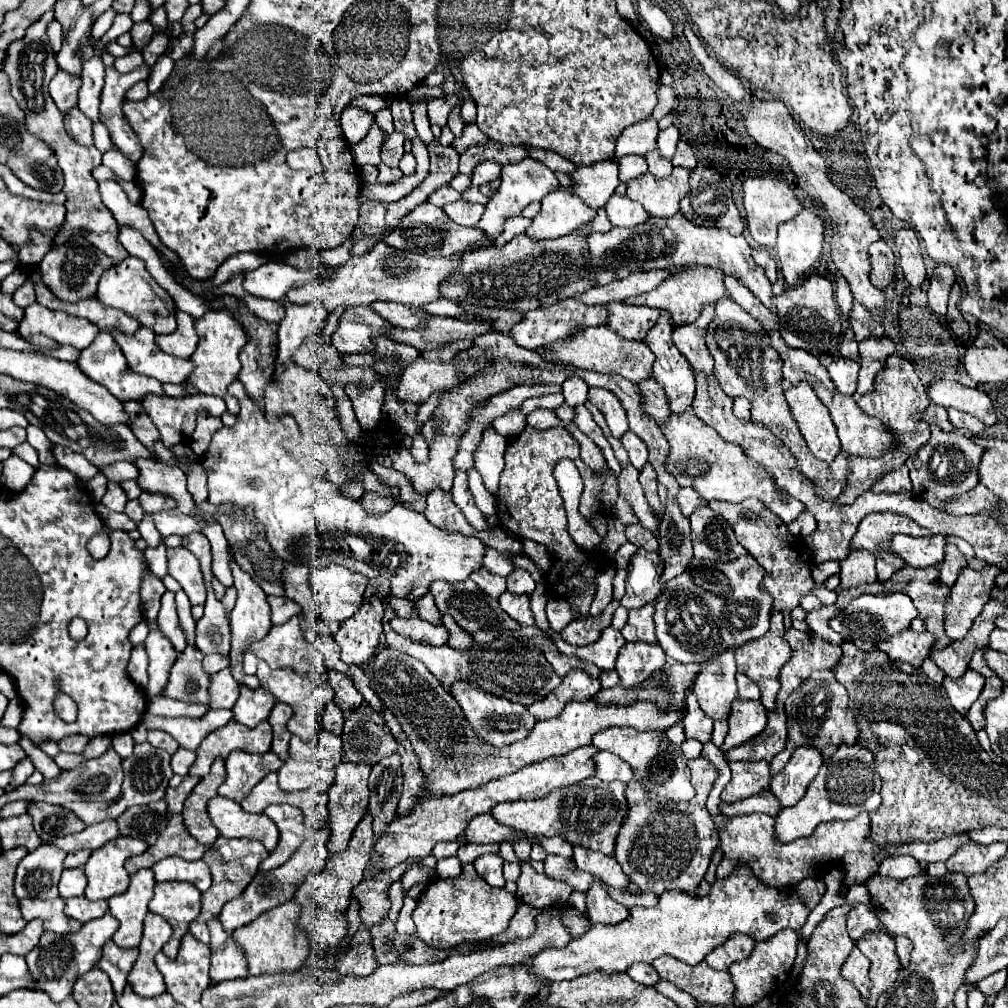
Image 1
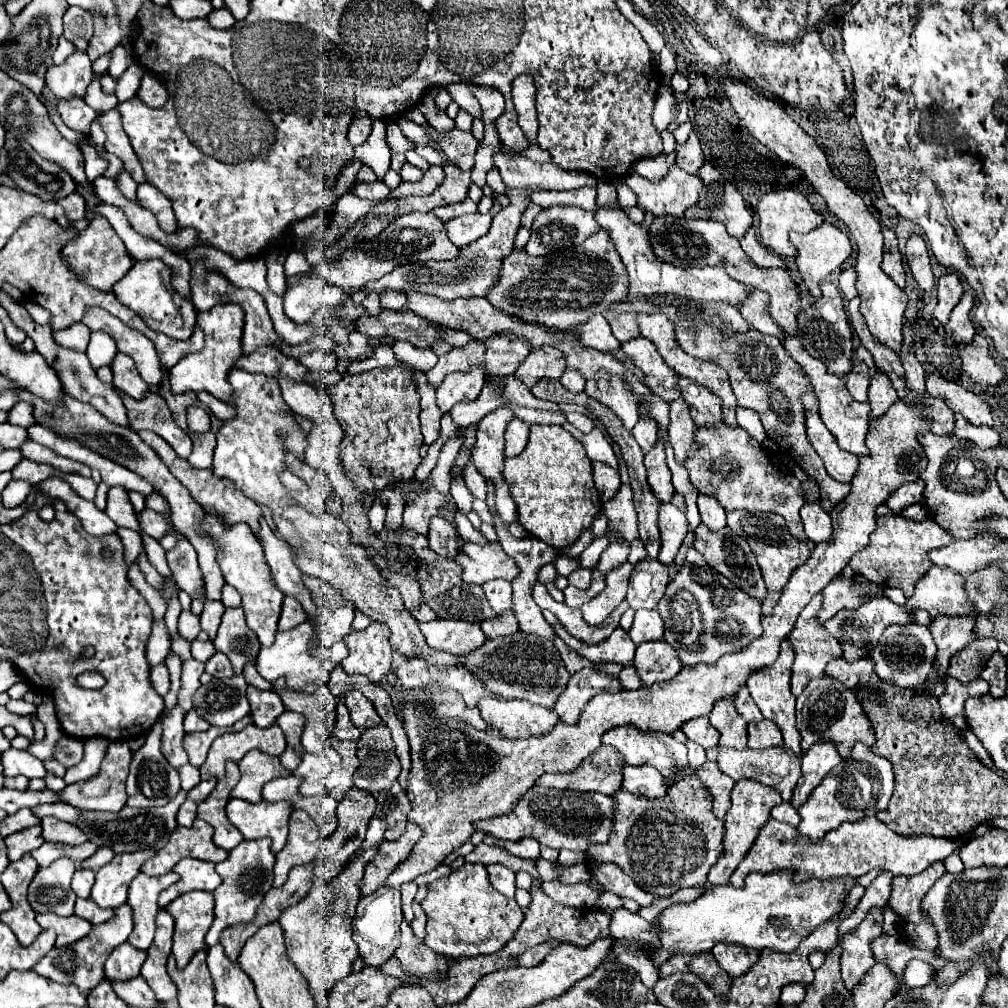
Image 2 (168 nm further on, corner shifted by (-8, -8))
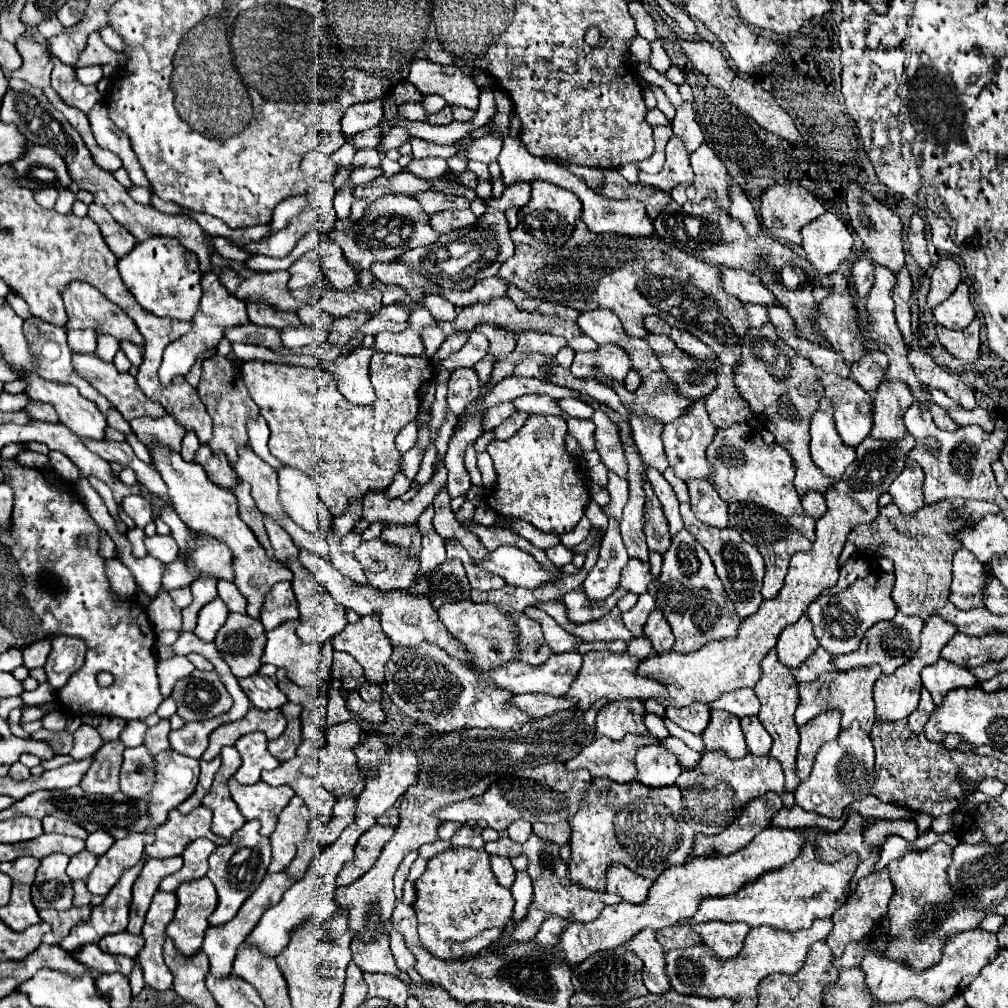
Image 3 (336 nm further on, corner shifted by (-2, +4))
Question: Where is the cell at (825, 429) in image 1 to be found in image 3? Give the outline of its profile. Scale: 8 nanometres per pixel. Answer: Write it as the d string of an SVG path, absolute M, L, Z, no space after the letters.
M822 398L810 420L810 454L814 464L818 464L824 474L840 480L844 470L856 460L856 452L840 440L834 428L832 412L834 410L830 408L830 402Z

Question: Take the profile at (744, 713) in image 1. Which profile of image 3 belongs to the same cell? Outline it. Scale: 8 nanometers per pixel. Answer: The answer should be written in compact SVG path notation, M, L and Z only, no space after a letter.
M746 716L742 718L742 730L746 736L746 744L748 750L756 756L764 756L770 752L772 748L772 738L770 734L764 730L764 726L760 724L758 716Z

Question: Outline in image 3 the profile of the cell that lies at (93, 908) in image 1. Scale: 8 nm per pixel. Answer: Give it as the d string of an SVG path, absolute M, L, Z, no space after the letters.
M82 880L74 882L72 886L74 886L74 906L96 906L104 900L102 896L90 894L86 888L86 882L82 882Z

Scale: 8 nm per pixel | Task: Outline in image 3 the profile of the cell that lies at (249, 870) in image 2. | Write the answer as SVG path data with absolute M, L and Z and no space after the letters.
M250 820L240 830L234 832L234 836L230 838L230 842L226 846L218 846L212 852L210 870L208 870L206 876L210 878L210 882L216 888L218 906L208 918L210 926L226 924L228 920L232 920L236 916L236 912L240 910L240 906L244 904L244 900L262 882L262 878L264 878L264 874L268 870L268 864L270 864L270 840L266 836L260 836L258 830L260 830L258 820Z

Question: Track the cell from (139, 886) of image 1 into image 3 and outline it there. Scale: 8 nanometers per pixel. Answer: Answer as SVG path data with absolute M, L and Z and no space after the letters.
M182 856L158 860L158 858L148 858L142 872L138 874L134 888L132 888L132 904L130 904L130 922L128 922L128 932L130 934L140 934L146 910L150 906L150 900L154 892L158 890L158 884L164 876L174 874L182 868Z

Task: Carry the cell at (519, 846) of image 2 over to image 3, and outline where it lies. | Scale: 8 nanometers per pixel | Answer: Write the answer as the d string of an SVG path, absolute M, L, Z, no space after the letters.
M518 820L518 822L510 824L508 834L510 834L510 838L512 838L514 842L520 842L520 844L522 844L522 842L526 842L526 840L530 838L532 826L530 826L530 822L526 822L526 820Z

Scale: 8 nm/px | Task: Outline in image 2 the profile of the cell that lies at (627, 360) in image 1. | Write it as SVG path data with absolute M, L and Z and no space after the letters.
M636 338L622 344L622 352L634 360L634 364L646 374L648 388L652 394L662 396L666 402L680 398L680 388L676 382L676 372L666 368L664 358L656 352L656 346L646 338Z

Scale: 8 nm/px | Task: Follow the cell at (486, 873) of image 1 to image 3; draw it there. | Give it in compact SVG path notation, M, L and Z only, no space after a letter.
M490 856L490 866L492 866L492 872L494 872L498 884L504 888L510 888L514 882L514 868L510 864L510 858Z

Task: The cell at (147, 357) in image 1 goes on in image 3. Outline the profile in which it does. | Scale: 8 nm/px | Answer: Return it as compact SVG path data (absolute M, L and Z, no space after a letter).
M72 282L66 286L64 292L64 304L68 312L68 324L66 328L102 328L106 334L114 336L116 340L128 340L140 348L144 348L144 338L138 332L136 324L126 316L122 308L118 308L114 302L110 302L106 296L102 296L94 286L84 284L84 282Z

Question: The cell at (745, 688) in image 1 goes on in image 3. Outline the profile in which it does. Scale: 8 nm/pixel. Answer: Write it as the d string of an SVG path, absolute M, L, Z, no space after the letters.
M742 688L738 692L728 692L726 696L720 696L718 700L714 700L710 704L710 708L720 708L720 710L726 710L726 712L742 718L742 716L758 714L760 702L754 696L752 688Z

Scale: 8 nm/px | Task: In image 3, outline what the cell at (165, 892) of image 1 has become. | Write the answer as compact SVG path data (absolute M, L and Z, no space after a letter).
M206 876L182 882L174 894L178 898L178 908L174 912L174 920L166 928L166 934L184 956L192 956L202 946L204 932L208 928L206 918L214 912L218 896Z

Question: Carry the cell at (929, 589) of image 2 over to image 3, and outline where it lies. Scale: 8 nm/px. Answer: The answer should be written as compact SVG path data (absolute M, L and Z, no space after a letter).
M964 548L954 552L954 570L950 584L950 602L960 610L980 608L982 604L982 580L986 580L988 564L978 564Z

